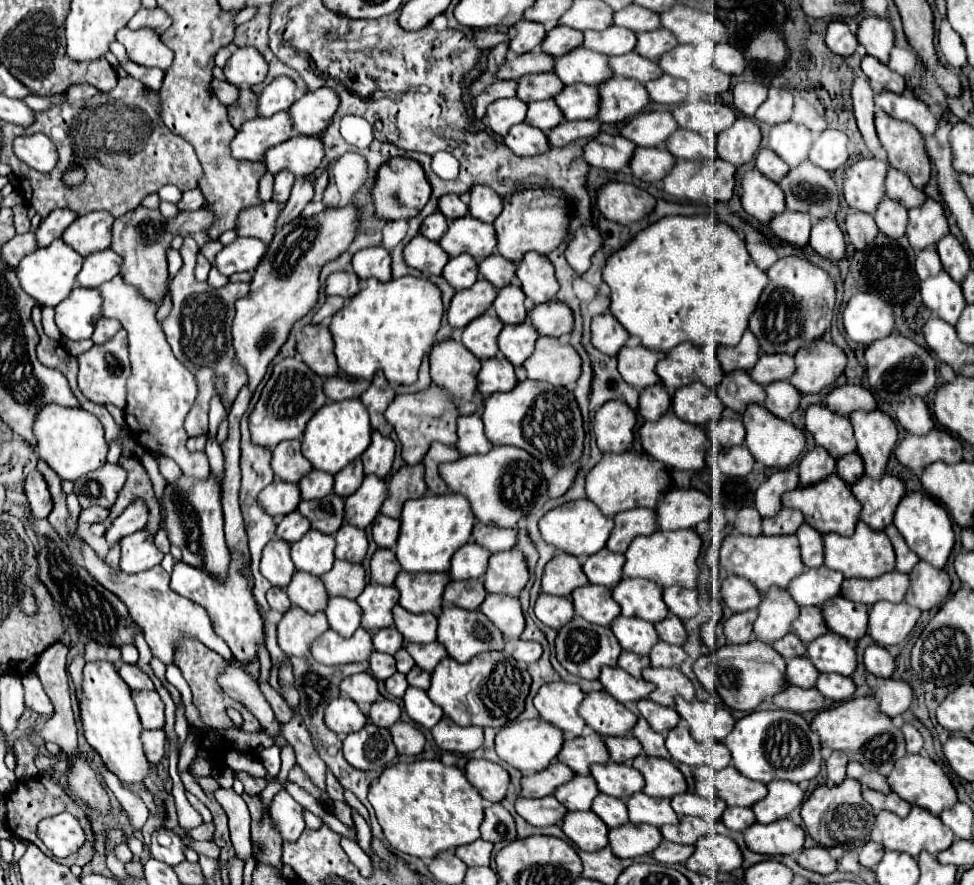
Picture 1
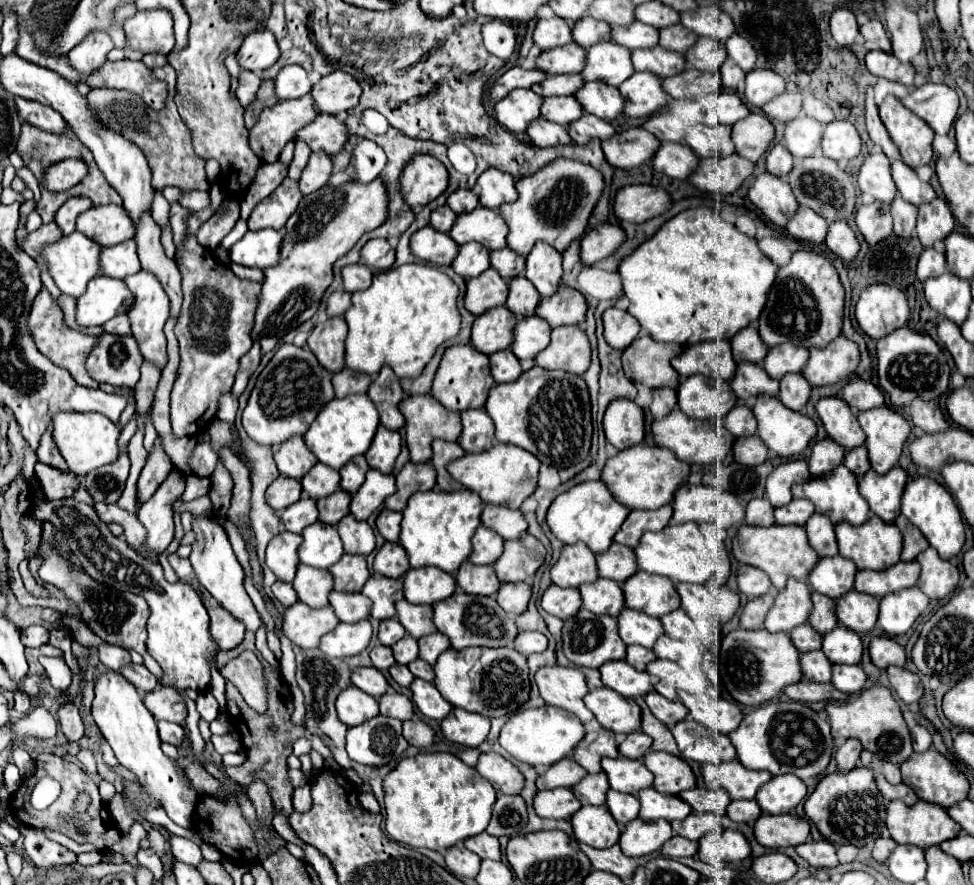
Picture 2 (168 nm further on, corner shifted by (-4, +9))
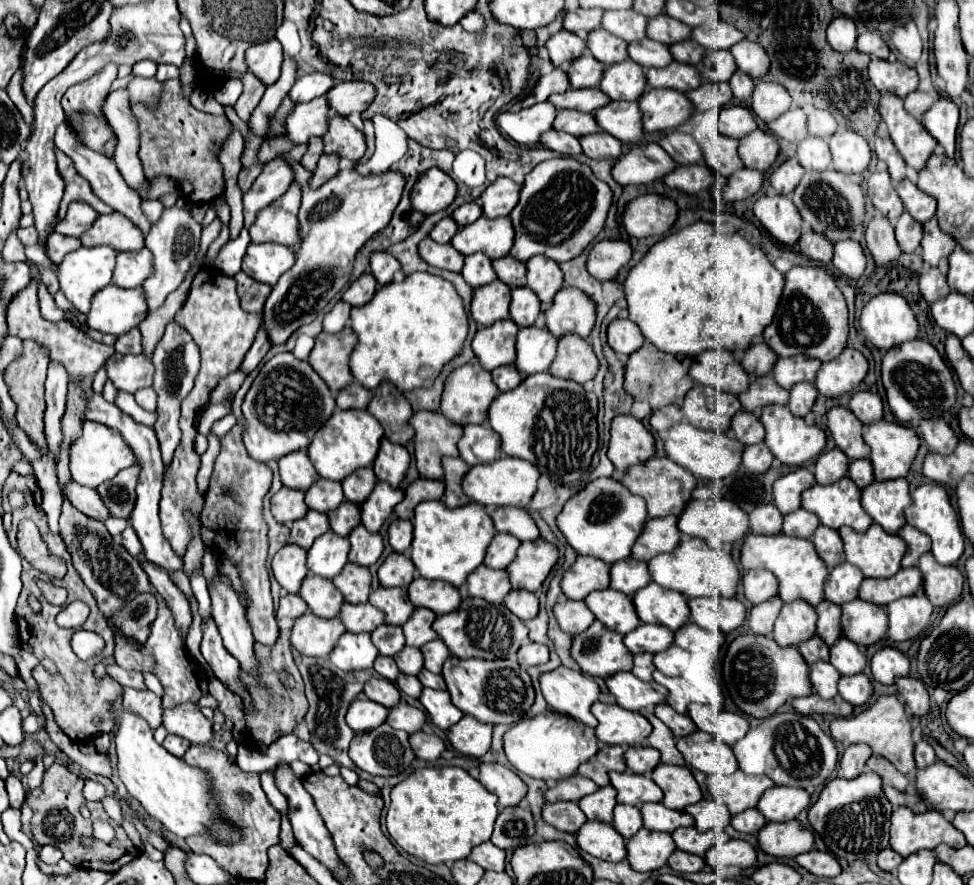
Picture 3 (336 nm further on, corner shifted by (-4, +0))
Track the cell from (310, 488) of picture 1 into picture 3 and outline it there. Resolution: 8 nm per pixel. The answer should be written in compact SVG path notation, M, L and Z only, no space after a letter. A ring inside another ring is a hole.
M320 478L306 492L306 504L308 504L310 510L316 510L316 512L332 512L342 502L344 502L342 484L334 482L334 480Z

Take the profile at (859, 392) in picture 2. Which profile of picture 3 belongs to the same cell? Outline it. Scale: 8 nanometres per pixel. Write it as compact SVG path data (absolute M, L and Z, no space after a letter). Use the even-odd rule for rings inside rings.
M854 392L852 400L850 400L850 410L858 416L858 420L864 426L882 420L882 416L884 416L882 398L872 392Z

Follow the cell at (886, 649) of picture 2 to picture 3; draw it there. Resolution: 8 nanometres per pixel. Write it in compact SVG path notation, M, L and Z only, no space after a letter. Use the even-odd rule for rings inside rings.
M882 648L872 656L872 676L876 682L882 684L894 684L894 678L908 676L910 672L910 660L896 648Z

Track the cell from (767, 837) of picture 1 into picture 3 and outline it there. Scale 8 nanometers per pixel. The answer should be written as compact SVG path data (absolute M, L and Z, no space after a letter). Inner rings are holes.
M798 820L776 824L768 822L758 832L758 844L760 848L776 858L794 858L798 854L804 854L812 850L814 836L808 828L800 826Z

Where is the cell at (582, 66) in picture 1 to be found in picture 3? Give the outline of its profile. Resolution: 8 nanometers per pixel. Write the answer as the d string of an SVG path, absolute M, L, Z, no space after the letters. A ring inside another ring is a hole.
M632 60L612 64L606 68L600 90L612 100L638 100L646 92L644 68Z

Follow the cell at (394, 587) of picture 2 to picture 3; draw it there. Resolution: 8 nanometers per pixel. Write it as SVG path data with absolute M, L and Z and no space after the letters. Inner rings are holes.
M378 588L376 592L370 594L370 604L386 614L386 624L396 626L408 622L408 618L416 610L416 606L408 602L406 588Z

